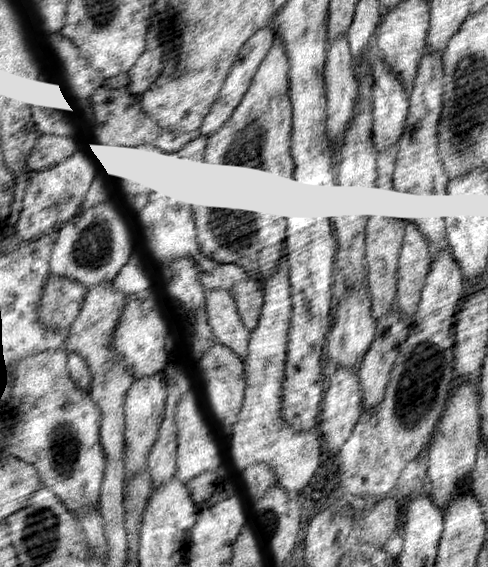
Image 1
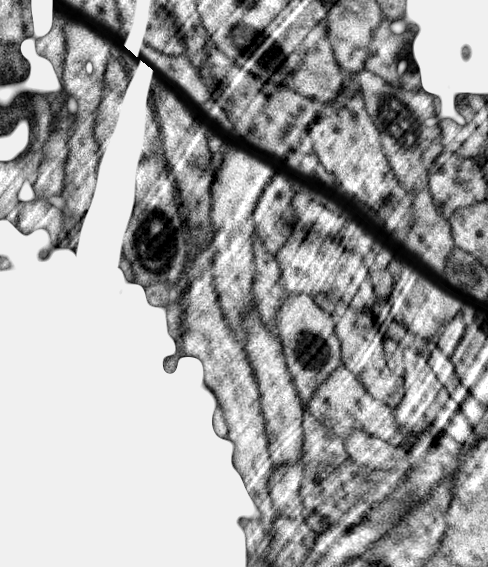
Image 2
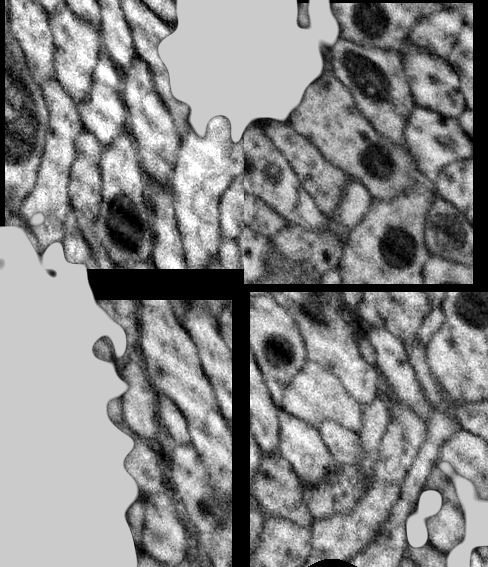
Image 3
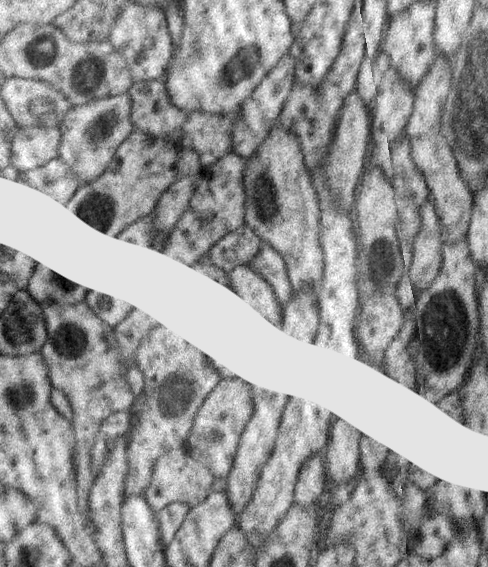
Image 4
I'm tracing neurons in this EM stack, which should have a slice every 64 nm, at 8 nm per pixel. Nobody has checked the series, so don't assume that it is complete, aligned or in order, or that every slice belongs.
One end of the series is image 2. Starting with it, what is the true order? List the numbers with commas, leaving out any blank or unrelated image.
2, 3, 4, 1

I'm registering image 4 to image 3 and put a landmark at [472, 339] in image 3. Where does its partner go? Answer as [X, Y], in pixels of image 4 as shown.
[26, 426]

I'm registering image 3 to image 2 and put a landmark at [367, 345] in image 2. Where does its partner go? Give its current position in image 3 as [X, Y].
[338, 341]

